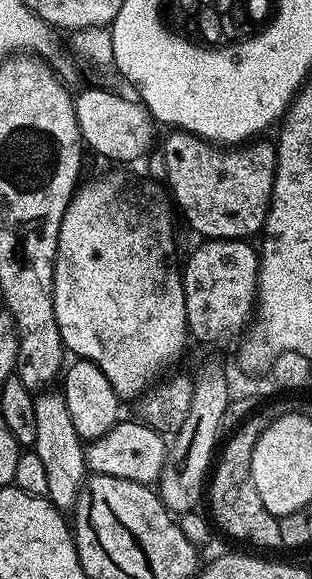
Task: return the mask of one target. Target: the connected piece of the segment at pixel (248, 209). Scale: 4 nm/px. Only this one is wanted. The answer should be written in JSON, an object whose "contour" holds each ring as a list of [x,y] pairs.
{"contour":[[[169,131],[165,137],[165,146],[161,149],[161,157],[165,160],[165,177],[169,180],[168,192],[174,206],[185,216],[185,221],[198,233],[198,238],[227,239],[240,241],[260,234],[265,228],[265,216],[269,210],[269,200],[273,194],[275,183],[275,167],[277,166],[277,147],[272,140],[253,139],[240,147],[222,147],[204,137],[184,131]]]}

